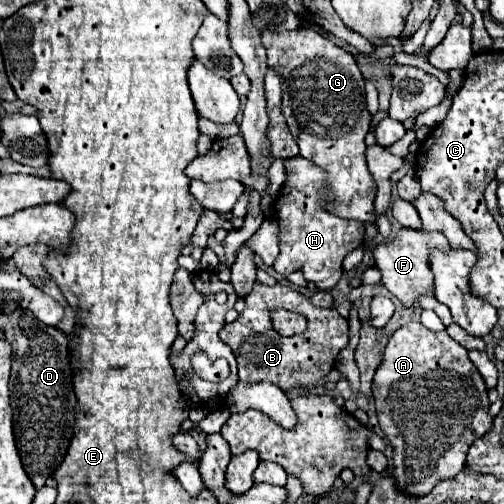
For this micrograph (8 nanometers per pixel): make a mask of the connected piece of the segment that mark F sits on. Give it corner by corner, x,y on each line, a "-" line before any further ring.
399,228
387,242
375,246
373,258
375,258
375,266
379,268
379,272
383,276
381,282
405,306
417,306
417,298
433,288
431,268
429,268
429,250
435,246
445,250
445,246
449,246
449,242
439,232
411,230
411,228

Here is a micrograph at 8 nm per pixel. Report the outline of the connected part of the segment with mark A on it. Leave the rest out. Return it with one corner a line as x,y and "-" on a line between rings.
409,322
389,338
383,360
373,378
373,398
377,404
379,426
393,446
395,482
399,488
415,492
415,496
431,492
439,478
443,480
447,476
455,476
455,472
465,466
467,450
473,440
485,436
493,428
487,386
479,370
467,358
467,350
459,342
451,340
445,330
433,332
427,330
421,322

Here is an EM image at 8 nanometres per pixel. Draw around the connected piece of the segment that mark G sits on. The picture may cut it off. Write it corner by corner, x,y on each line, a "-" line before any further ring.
297,28
285,32
261,32
263,46
267,50
267,64
279,72
283,82
283,114
287,126
301,148
301,156
321,166
329,174
329,188
335,194
335,202
327,202
325,208
341,218
353,218
359,222
373,222
373,198
375,198
375,180
367,170
365,162
365,136
369,132
371,114
365,104
365,84
359,72
357,62
349,52
335,46
327,38
319,36
313,30

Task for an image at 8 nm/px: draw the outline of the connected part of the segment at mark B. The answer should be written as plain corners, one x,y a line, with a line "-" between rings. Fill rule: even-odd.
253,284
253,290
245,296
245,310
239,318
219,332
219,338
229,344
235,352
239,364
239,380
245,384
271,382
283,392
291,388
315,388
333,368
337,354
349,344
347,320
335,308
317,308
307,294
295,290
287,284
-
273,310
291,310
307,318
307,330
295,336
281,336
271,324

